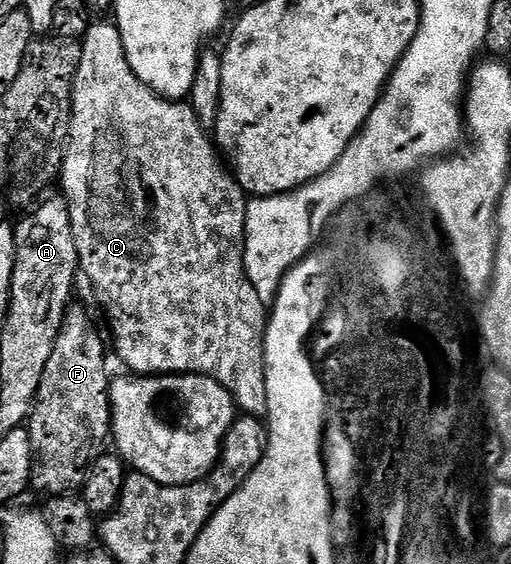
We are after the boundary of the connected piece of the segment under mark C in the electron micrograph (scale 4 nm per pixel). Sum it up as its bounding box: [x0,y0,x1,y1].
[62,21,268,416]

